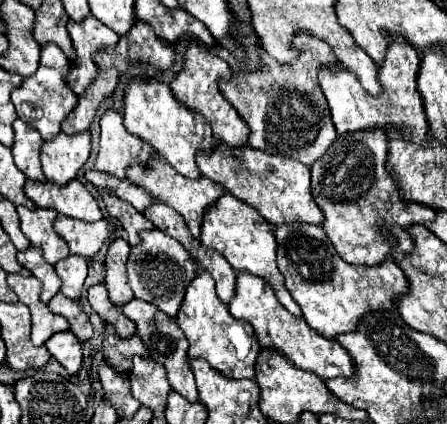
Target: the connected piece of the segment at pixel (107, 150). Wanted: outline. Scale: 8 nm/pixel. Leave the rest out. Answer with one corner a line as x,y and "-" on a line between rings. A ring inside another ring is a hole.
106,111
100,119
100,153
96,159
96,169
120,179
126,179
128,165
138,165
140,149
148,143
140,141
136,135
128,133
122,123
122,115
116,111

